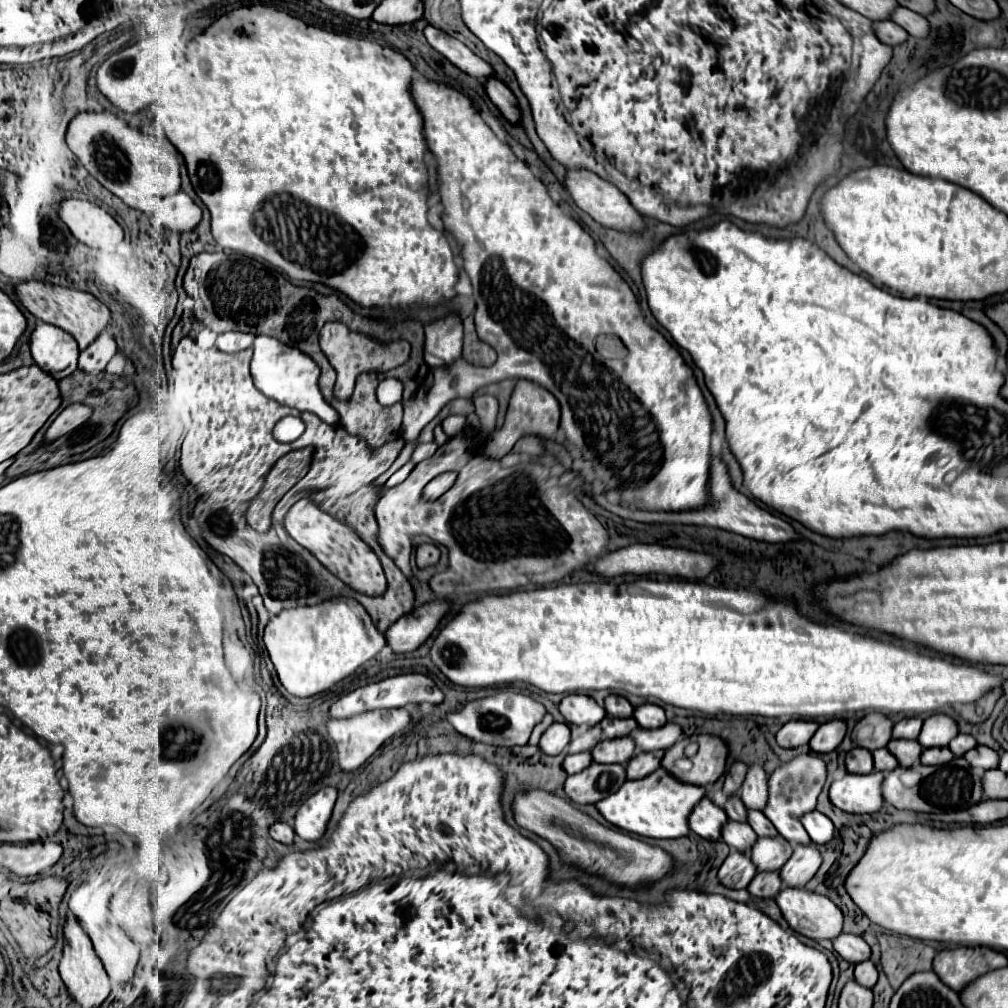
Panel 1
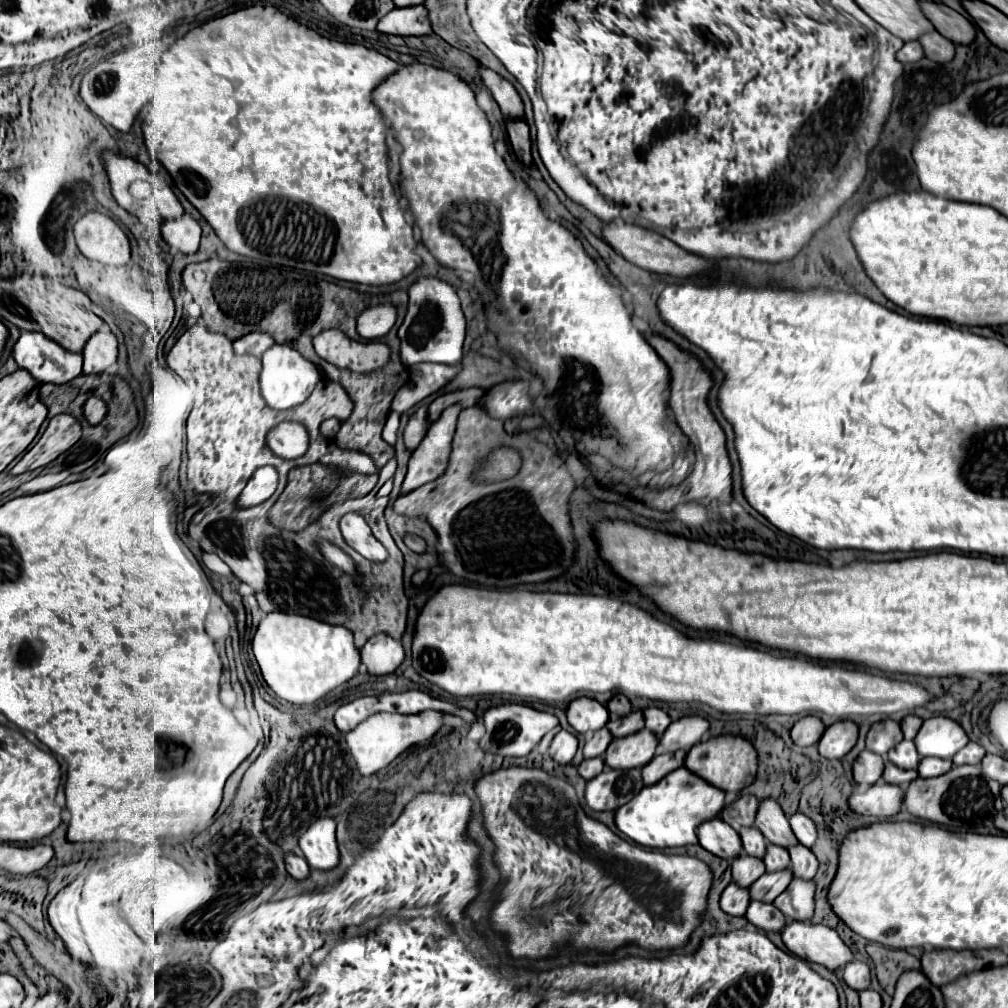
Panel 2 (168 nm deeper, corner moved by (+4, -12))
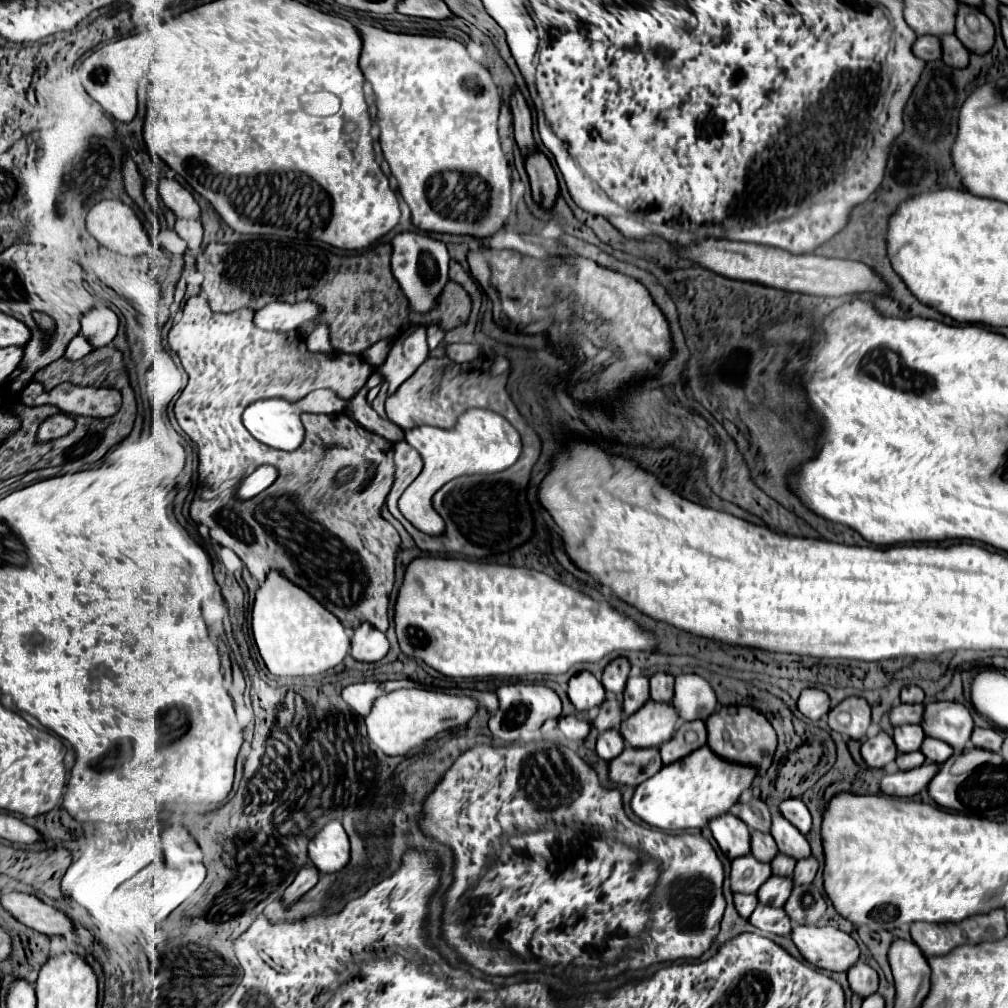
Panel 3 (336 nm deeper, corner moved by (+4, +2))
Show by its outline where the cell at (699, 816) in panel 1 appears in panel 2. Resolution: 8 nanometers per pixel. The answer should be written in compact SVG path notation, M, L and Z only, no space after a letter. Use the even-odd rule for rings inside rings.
M719 818L703 822L697 828L697 838L699 838L699 844L707 852L711 852L715 856L723 856L727 860L735 858L743 850L739 834L727 822L723 822Z

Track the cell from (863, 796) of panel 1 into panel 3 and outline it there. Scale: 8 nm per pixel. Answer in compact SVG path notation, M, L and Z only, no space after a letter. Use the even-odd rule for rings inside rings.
M925 762L919 768L907 770L907 772L895 772L895 774L885 774L881 778L881 790L889 796L899 796L899 798L909 798L927 788L927 782L939 772L939 764L929 764Z

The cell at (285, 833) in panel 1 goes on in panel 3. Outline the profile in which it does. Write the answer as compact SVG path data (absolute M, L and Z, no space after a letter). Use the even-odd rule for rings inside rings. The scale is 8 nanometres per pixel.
M303 868L299 874L297 874L297 878L293 880L293 884L285 890L285 894L283 894L283 904L285 906L293 906L305 892L309 892L313 886L315 886L315 882L319 880L319 872L317 872L317 868Z

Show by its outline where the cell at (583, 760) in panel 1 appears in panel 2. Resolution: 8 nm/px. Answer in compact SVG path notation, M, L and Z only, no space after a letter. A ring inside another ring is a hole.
M591 758L591 760L583 760L583 762L577 766L577 772L579 772L581 778L591 780L591 778L597 776L603 768L605 768L605 764L603 764L601 758Z

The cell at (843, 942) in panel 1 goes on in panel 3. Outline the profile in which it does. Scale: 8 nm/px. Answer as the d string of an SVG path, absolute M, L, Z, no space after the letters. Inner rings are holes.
M857 962L849 972L847 972L847 978L849 978L849 986L855 994L859 994L861 998L867 998L871 994L877 992L877 986L879 986L879 976L877 972L863 964L863 962Z

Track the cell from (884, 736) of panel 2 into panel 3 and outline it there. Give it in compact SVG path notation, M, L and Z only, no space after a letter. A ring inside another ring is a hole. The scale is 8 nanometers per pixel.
M897 704L891 708L889 718L893 726L901 724L921 724L923 722L925 704Z

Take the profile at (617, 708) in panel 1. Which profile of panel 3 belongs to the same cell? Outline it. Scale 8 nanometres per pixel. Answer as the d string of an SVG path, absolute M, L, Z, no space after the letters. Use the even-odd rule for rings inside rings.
M615 658L611 660L605 670L603 670L603 676L601 676L601 682L605 686L607 692L611 694L621 694L625 690L625 684L627 684L627 678L629 678L629 660L627 658Z

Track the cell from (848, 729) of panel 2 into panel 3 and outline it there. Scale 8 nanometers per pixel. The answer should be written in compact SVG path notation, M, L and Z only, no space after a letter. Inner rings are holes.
M849 696L829 712L829 726L853 740L861 740L871 724L871 708L865 698Z

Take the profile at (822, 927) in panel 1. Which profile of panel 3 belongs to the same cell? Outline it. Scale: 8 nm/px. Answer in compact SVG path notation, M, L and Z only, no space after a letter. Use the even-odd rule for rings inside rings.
M799 926L791 938L809 964L829 972L847 972L859 960L857 942L833 926Z

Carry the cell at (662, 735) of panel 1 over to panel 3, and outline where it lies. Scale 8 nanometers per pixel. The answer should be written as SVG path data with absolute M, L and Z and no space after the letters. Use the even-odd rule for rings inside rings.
M679 674L675 678L673 706L683 720L705 720L715 712L717 696L711 684L697 674Z

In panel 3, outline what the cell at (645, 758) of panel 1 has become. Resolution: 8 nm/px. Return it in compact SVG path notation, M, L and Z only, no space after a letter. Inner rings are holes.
M695 720L695 722L681 722L675 736L661 746L661 758L663 764L671 764L679 758L685 758L687 754L691 754L693 750L701 748L707 742L707 730L705 730L705 722L703 720ZM697 730L697 738L693 738L693 742L687 742L687 734Z

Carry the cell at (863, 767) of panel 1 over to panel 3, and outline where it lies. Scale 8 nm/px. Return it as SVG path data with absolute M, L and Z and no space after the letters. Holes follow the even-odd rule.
M879 732L873 738L867 738L861 746L861 756L871 768L883 768L885 764L893 762L897 756L897 746L893 738L885 732Z

